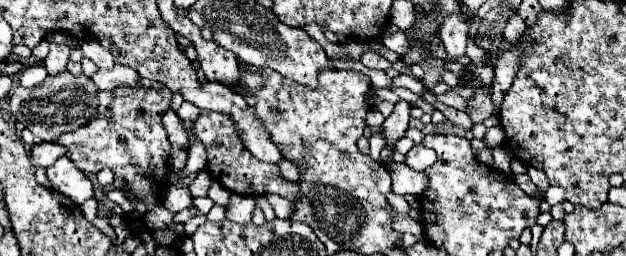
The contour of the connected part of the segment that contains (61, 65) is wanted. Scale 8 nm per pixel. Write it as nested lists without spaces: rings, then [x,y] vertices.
[[[69,37],[63,45],[51,45],[51,51],[47,55],[47,59],[43,61],[45,69],[49,75],[55,75],[55,73],[63,73],[67,69],[67,63],[69,63],[69,53],[71,53],[71,45],[77,45],[79,41]]]

